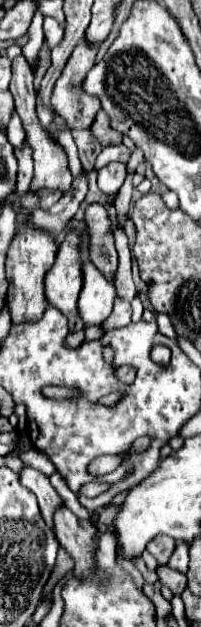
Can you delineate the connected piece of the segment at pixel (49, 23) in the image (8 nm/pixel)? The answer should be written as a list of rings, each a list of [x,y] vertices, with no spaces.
[[[44,17],[44,35],[46,35],[48,49],[54,49],[64,37],[64,27],[52,17]]]

